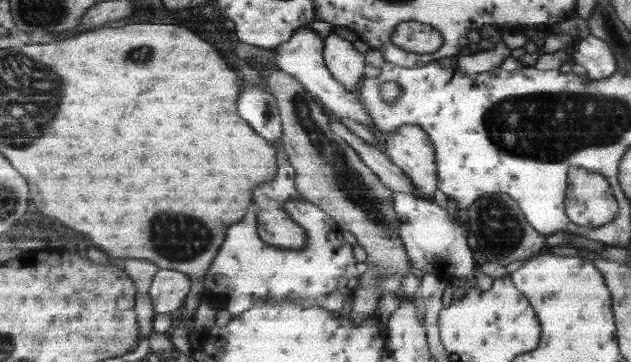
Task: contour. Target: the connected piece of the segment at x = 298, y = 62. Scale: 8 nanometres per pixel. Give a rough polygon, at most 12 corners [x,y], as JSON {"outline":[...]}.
{"outline":[[310,26],[275,51],[326,110],[382,135],[368,106],[337,80]]}

